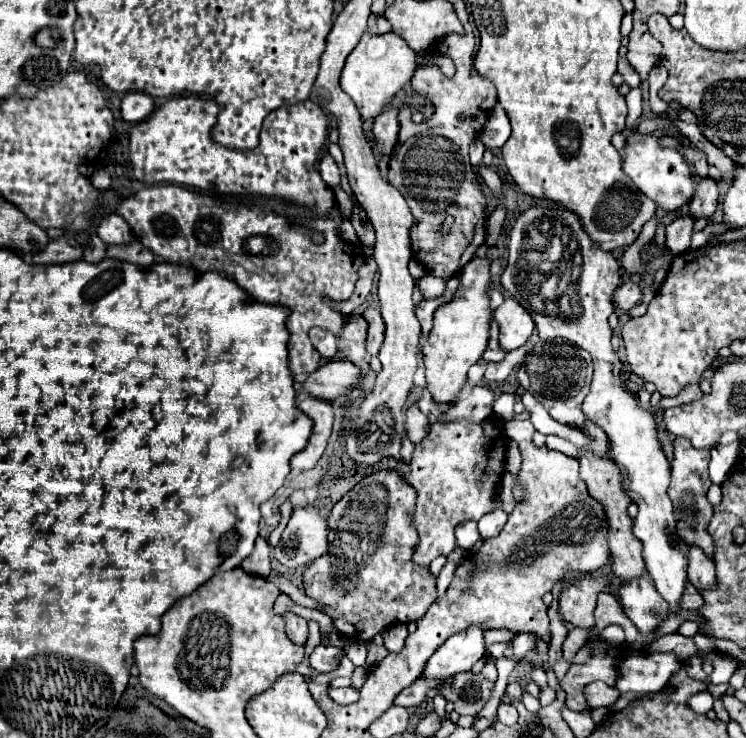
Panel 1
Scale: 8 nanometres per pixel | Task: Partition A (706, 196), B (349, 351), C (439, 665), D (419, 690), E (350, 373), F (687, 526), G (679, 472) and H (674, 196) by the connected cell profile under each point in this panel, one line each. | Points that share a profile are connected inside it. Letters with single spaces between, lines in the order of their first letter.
A
B
C
D
E
F G
H

